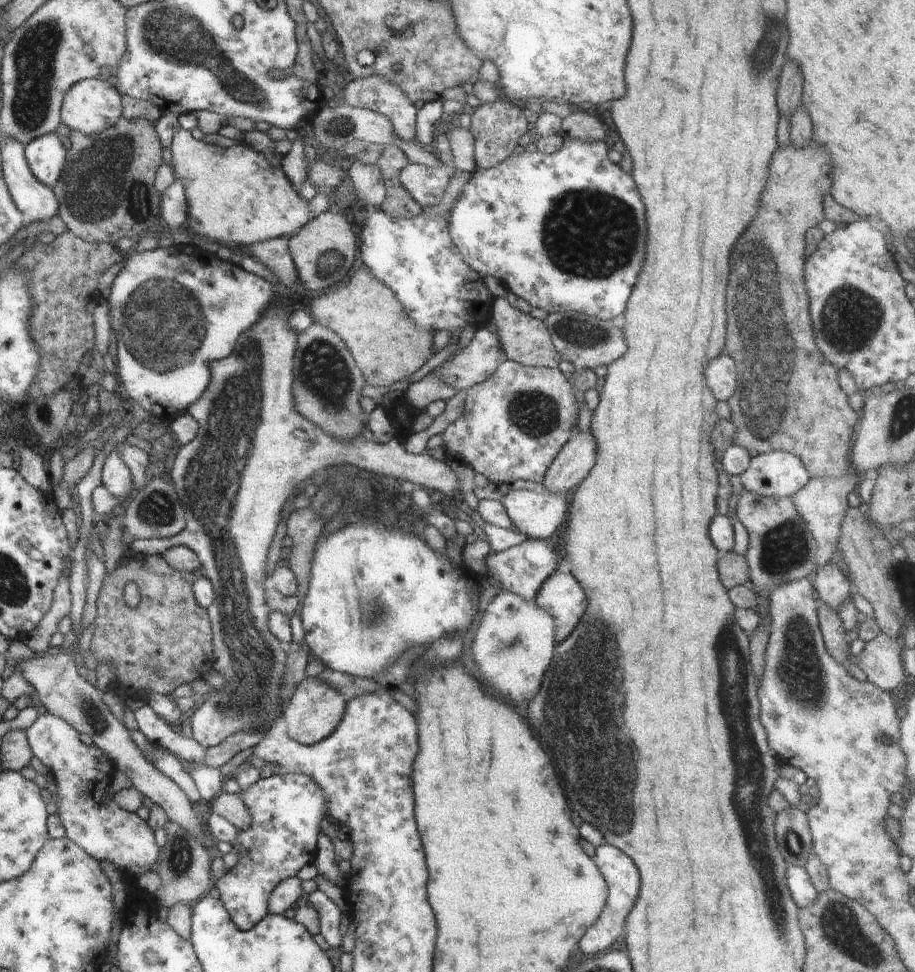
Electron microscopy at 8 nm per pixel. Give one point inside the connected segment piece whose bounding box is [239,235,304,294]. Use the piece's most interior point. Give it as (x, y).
(274, 253)

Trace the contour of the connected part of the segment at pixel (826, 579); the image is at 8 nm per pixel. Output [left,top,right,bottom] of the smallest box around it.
[811,562,853,612]

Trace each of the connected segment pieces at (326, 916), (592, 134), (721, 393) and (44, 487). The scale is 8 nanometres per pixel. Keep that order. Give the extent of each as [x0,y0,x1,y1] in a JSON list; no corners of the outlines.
[[307,891,342,948],[559,108,604,141],[706,353,737,401],[18,442,53,493]]

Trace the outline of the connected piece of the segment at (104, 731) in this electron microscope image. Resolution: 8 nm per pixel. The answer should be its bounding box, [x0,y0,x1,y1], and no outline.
[15,650,210,846]

